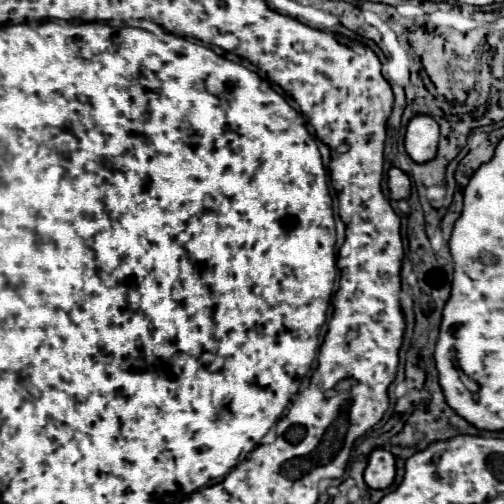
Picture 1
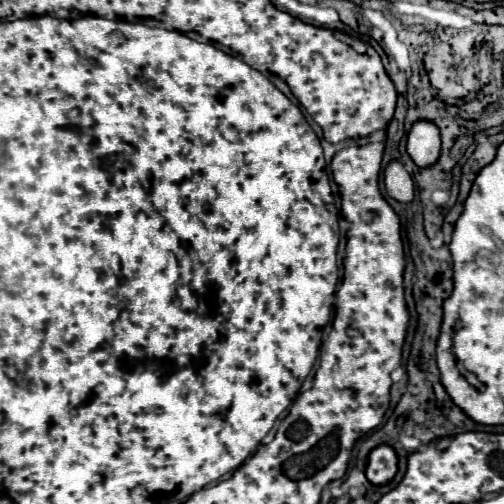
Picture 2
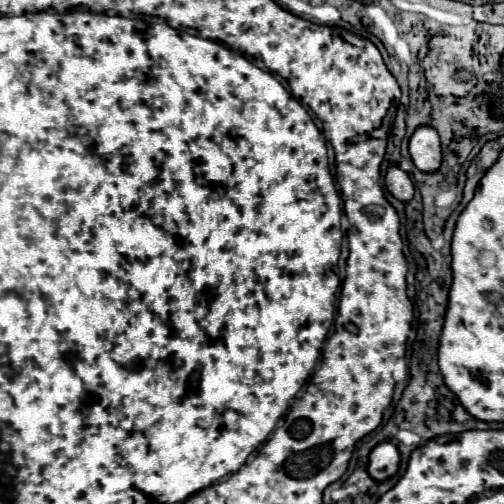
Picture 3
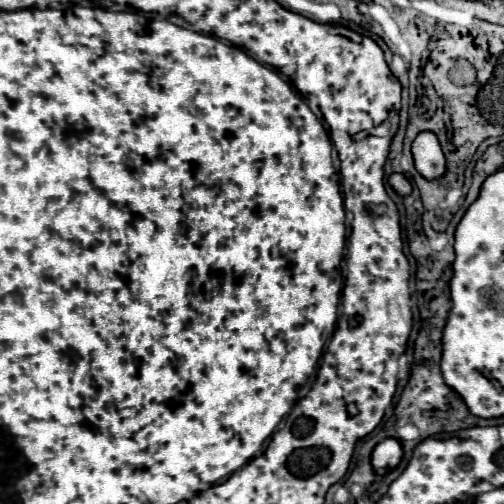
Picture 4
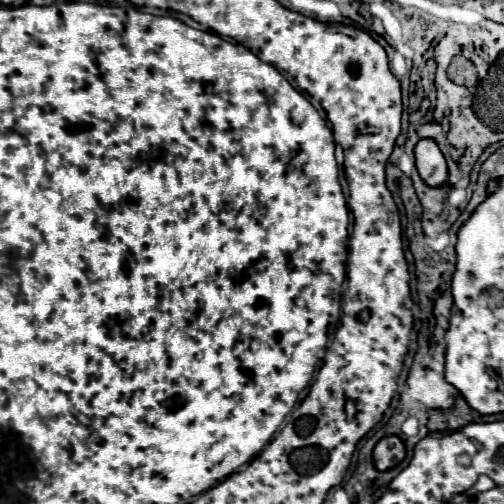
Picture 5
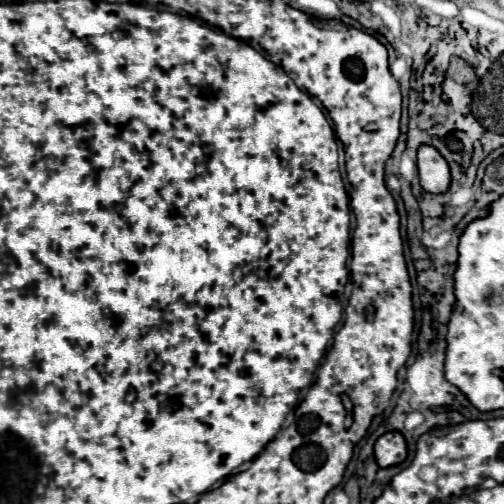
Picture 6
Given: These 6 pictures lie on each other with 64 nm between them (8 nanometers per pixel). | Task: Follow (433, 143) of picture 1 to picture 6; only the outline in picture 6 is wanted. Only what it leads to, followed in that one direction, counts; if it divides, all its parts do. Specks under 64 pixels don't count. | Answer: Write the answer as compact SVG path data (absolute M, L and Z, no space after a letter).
M420 146L418 150L420 186L430 194L444 194L450 188L450 168L440 152L432 146Z

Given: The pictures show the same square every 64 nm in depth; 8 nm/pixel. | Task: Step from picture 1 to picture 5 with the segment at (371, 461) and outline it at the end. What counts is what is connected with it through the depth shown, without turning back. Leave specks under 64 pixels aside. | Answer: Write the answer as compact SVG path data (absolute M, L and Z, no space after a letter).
M384 436L374 446L374 464L378 470L388 470L398 466L406 456L404 442L398 436Z

